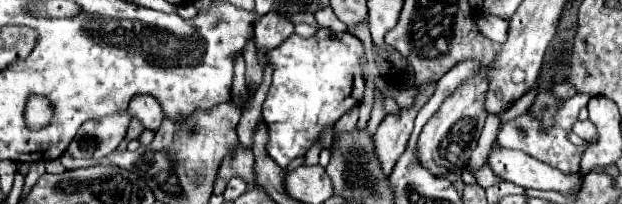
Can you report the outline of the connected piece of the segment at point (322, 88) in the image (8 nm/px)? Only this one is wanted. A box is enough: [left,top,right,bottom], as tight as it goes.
[263,29,365,169]

